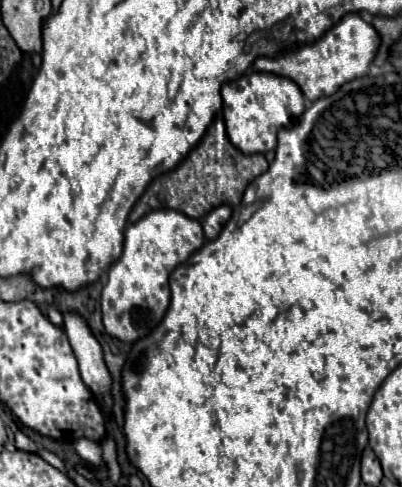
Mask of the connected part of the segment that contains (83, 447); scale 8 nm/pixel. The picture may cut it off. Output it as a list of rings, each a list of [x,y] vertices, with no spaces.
[[[77,439],[75,441],[75,451],[83,461],[89,461],[91,465],[103,465],[101,459],[101,445],[93,443],[89,439]]]

